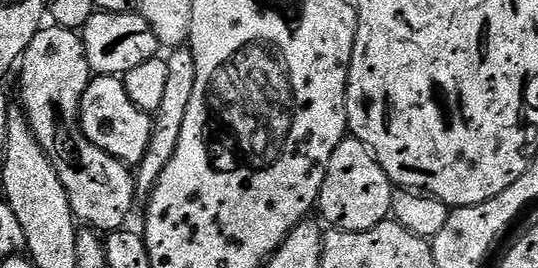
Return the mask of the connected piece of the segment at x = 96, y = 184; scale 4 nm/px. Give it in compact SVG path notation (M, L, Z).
M58 26L40 28L25 50L18 76L23 86L22 103L25 105L29 126L35 130L37 142L41 142L45 154L53 162L57 178L61 178L61 186L65 186L65 194L69 198L71 213L75 215L76 221L94 228L100 234L120 231L126 225L123 223L130 218L131 207L137 201L135 176L128 165L113 158L105 150L93 146L93 142L85 138L79 125L81 98L93 78L93 65L87 60L87 48L83 44L82 35L78 31Z

